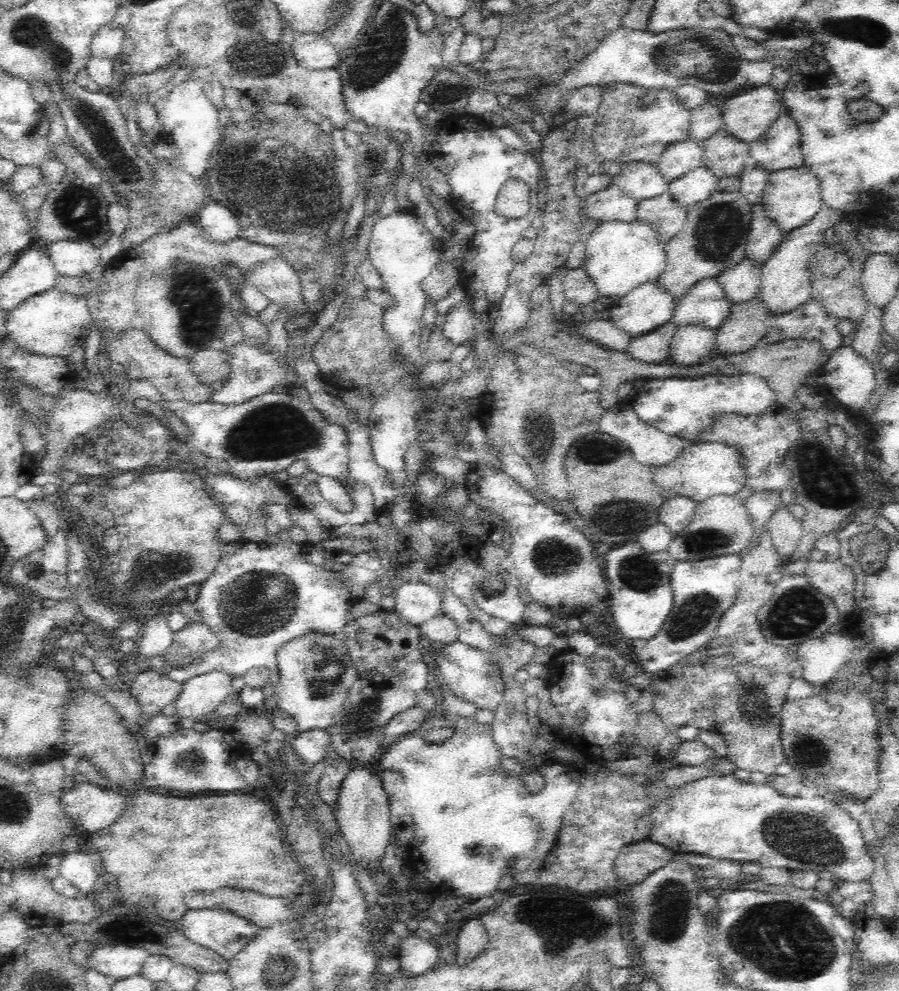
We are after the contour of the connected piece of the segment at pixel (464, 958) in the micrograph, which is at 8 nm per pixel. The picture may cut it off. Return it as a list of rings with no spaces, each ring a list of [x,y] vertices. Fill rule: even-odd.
[[[478,918],[466,922],[456,940],[458,966],[466,966],[470,960],[474,960],[486,948],[486,944],[488,944],[488,932],[484,924]]]

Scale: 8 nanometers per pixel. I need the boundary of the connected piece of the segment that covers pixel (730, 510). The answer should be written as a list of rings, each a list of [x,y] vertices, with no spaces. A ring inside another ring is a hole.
[[[712,496],[696,506],[692,522],[674,536],[668,554],[674,560],[702,560],[706,556],[728,556],[742,552],[752,540],[754,526],[748,516],[746,504],[734,500],[732,496]]]

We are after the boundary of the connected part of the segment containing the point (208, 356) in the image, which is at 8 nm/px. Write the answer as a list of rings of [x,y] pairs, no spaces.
[[[212,348],[196,352],[190,358],[190,366],[192,366],[192,372],[198,376],[198,380],[202,380],[202,384],[212,384],[228,376],[230,372],[226,354],[220,350],[212,350]]]

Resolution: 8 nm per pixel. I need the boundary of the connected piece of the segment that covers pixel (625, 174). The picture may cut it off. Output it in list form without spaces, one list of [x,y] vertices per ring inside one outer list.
[[[646,162],[624,164],[620,174],[614,176],[612,182],[636,200],[654,198],[668,190],[668,182],[664,180],[664,176],[660,176],[658,168]]]

